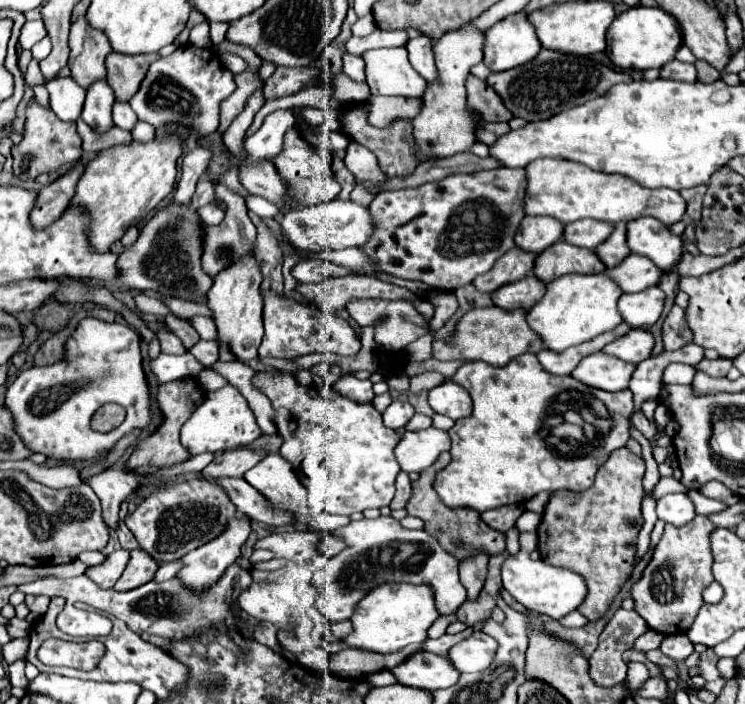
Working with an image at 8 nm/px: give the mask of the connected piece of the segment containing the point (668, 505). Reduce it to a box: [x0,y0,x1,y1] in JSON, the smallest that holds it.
[657,494,695,526]

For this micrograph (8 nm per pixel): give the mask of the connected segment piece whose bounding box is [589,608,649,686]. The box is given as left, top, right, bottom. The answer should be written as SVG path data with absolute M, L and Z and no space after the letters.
M619 608L599 636L599 648L589 658L589 674L593 680L601 686L615 686L623 682L627 676L627 664L623 662L621 654L629 650L647 630L649 626L645 626L645 620L637 612Z

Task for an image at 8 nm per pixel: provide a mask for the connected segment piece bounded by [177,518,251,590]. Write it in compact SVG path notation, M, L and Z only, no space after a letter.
M233 518L233 522L229 522L229 526L225 526L225 530L213 542L207 542L205 546L199 546L181 558L183 568L177 578L193 590L211 586L217 582L217 578L221 578L227 566L239 558L239 550L249 534L249 518Z

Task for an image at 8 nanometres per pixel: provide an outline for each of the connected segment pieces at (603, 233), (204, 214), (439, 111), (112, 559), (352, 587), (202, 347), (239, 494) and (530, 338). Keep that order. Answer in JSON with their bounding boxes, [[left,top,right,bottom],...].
[[563,220,613,248],[197,204,224,226],[411,24,485,162],[87,550,129,588],[253,516,465,622],[191,340,219,368],[203,478,291,526],[433,306,545,366]]

